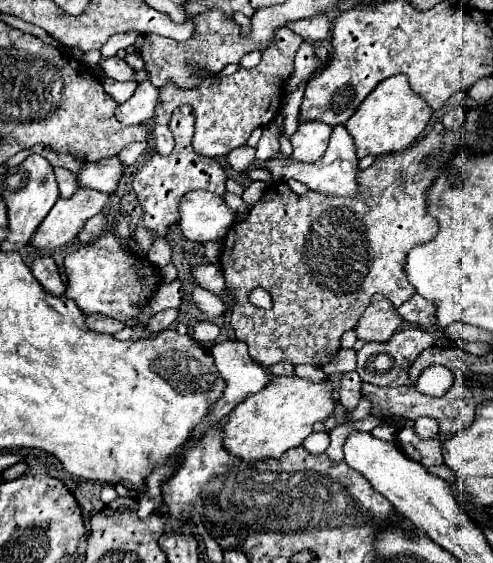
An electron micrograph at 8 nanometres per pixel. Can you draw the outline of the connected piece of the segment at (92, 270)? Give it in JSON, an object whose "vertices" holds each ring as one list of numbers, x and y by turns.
{"vertices":[[106,232,96,242,68,254,64,258,64,268,68,276,66,296,72,298,86,316,102,314,120,322,138,318,162,282,158,266,146,258,134,258,120,246,112,232]]}

